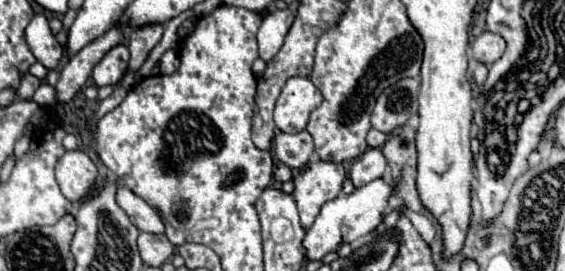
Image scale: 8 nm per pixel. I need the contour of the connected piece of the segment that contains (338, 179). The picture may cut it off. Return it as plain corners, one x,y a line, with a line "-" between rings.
309,162
299,170
299,174
293,178
293,198
305,230
313,226
321,206
339,196
345,178
345,168
335,162

